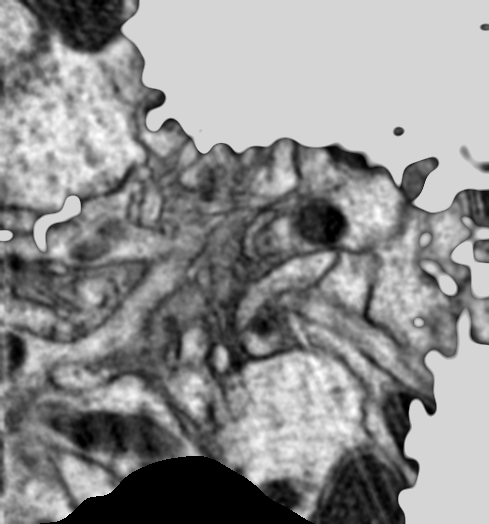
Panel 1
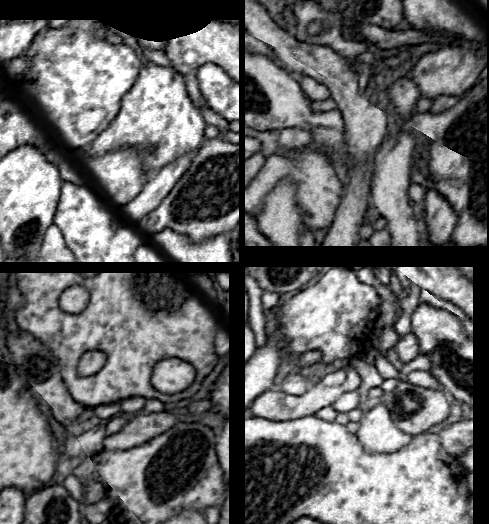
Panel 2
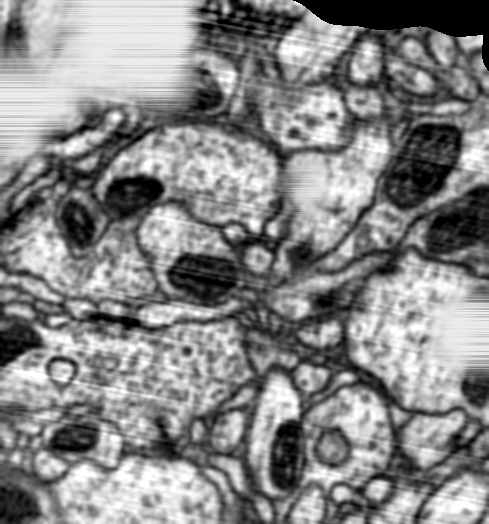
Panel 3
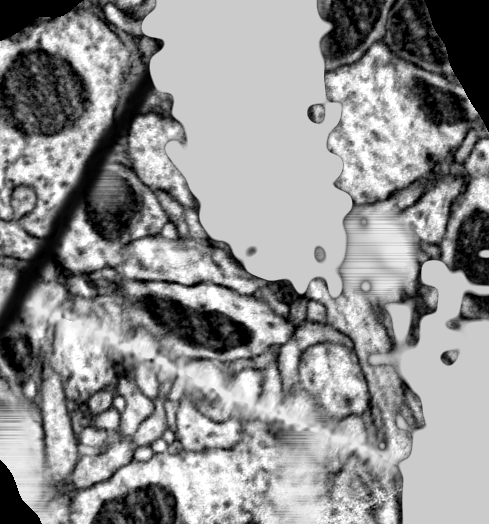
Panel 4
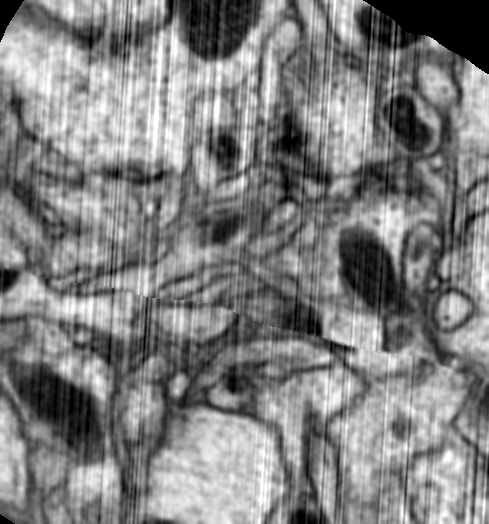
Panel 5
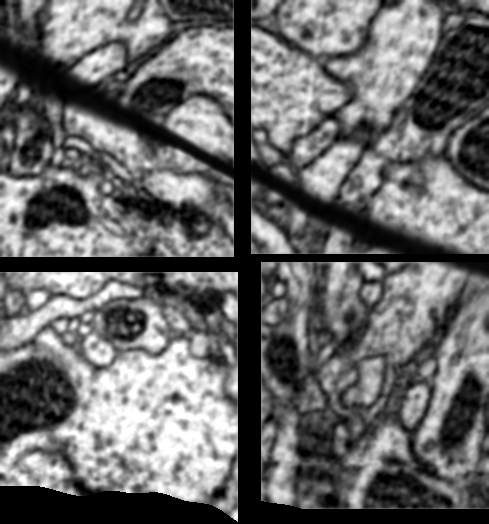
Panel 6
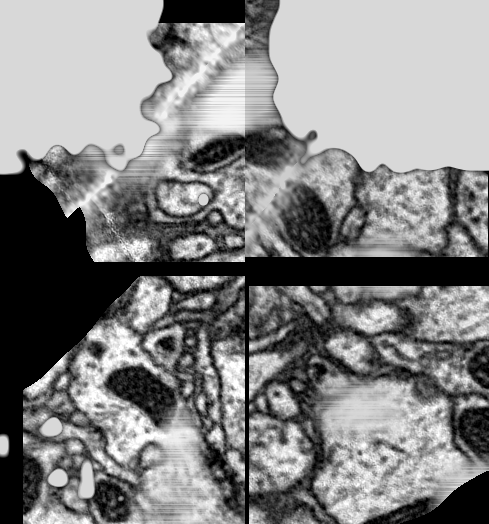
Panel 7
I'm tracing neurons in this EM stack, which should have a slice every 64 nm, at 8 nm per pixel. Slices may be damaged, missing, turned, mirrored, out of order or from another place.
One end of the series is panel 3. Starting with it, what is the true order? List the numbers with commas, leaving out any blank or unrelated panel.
3, 7, 6, 1, 5, 2, 4

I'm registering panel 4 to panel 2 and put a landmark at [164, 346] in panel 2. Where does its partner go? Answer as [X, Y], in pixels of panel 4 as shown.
[76, 146]

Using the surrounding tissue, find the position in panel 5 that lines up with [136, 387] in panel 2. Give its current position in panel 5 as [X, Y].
[456, 276]

